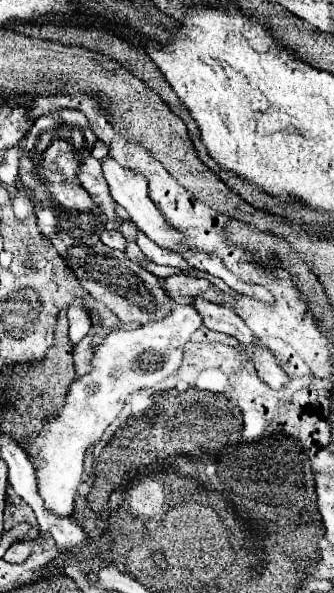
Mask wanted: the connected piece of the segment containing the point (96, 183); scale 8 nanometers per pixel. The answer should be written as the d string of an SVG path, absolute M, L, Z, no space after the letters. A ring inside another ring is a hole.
M86 157L80 165L80 173L78 173L78 179L80 183L84 185L84 189L92 195L94 203L108 215L108 219L118 219L118 215L114 213L114 199L110 197L110 191L108 191L108 185L102 177L102 171L100 171L100 163L94 159L94 157Z

